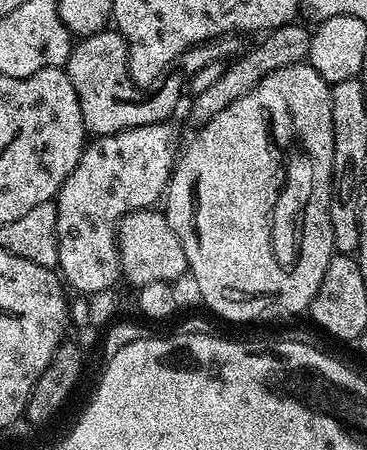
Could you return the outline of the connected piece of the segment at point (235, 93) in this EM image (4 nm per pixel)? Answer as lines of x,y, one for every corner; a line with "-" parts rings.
290,23
266,32
263,39
254,49
246,48
236,59
230,60
226,64
223,75
219,75
219,79
215,79
215,83
211,83
211,87
207,87
207,91
196,94
192,98
193,106
189,109
189,121
193,127
200,127
212,119
215,115
219,115
219,111
223,111
227,107
231,107
231,103
235,103
235,99
239,99
243,95
247,95
247,91
251,91
264,79
271,71
282,69
288,65
302,64
309,56
309,38
310,30
304,24

